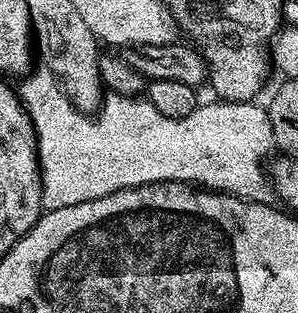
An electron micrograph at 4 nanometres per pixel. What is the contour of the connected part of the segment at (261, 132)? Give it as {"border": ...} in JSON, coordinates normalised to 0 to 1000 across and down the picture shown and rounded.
{"border":[[[148,217],[124,220],[67,252],[64,310],[124,428],[124,514],[138,521],[138,652],[151,671],[225,665],[238,652],[332,639],[372,613],[537,581],[628,581],[651,601],[725,607],[735,620],[792,620],[799,633],[842,645],[906,642],[909,581],[893,534],[889,543],[876,534],[876,514],[903,476],[919,476],[923,457],[903,358],[886,335],[862,339],[859,323],[711,319],[691,339],[688,329],[661,335],[641,371],[564,377],[483,310],[430,313],[356,297],[339,348],[302,371],[252,348],[174,230]]]}

